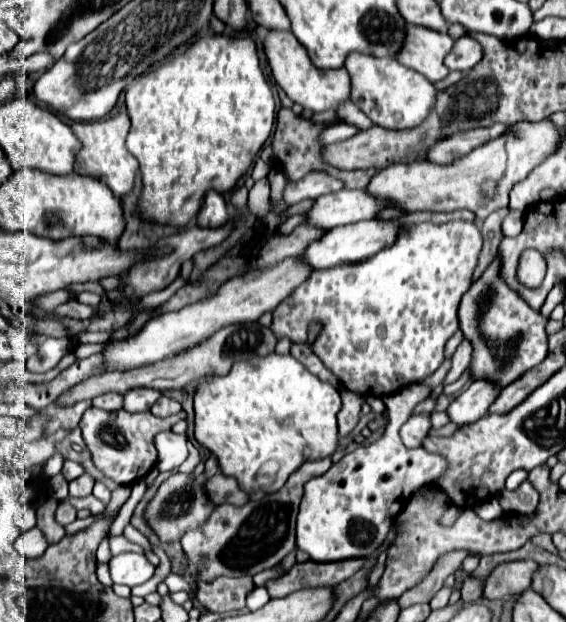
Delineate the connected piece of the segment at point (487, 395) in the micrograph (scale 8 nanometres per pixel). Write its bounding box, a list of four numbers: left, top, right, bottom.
[449,380,501,424]

